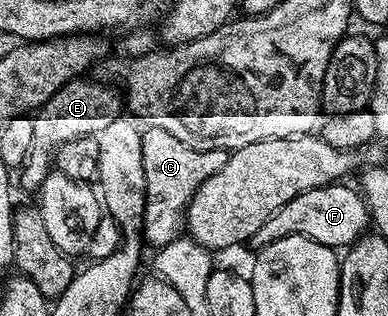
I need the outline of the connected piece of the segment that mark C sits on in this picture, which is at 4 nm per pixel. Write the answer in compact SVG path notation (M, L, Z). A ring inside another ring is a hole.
M147 127L142 133L144 166L146 167L146 209L142 223L142 235L151 249L157 250L183 235L186 226L186 208L192 202L196 190L216 170L228 162L230 152L224 150L192 150L184 146L180 138L168 134L168 130Z

